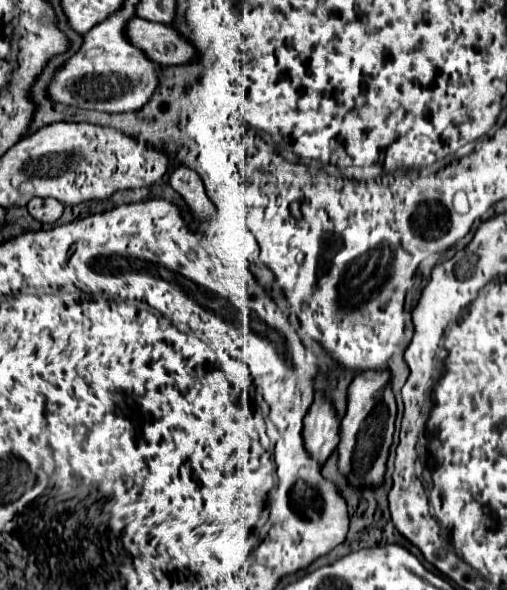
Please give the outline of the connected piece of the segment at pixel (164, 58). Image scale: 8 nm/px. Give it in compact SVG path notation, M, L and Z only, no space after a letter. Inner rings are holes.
M135 16L127 22L125 36L155 64L187 64L195 58L195 48L185 38L179 38L179 34L167 24Z

